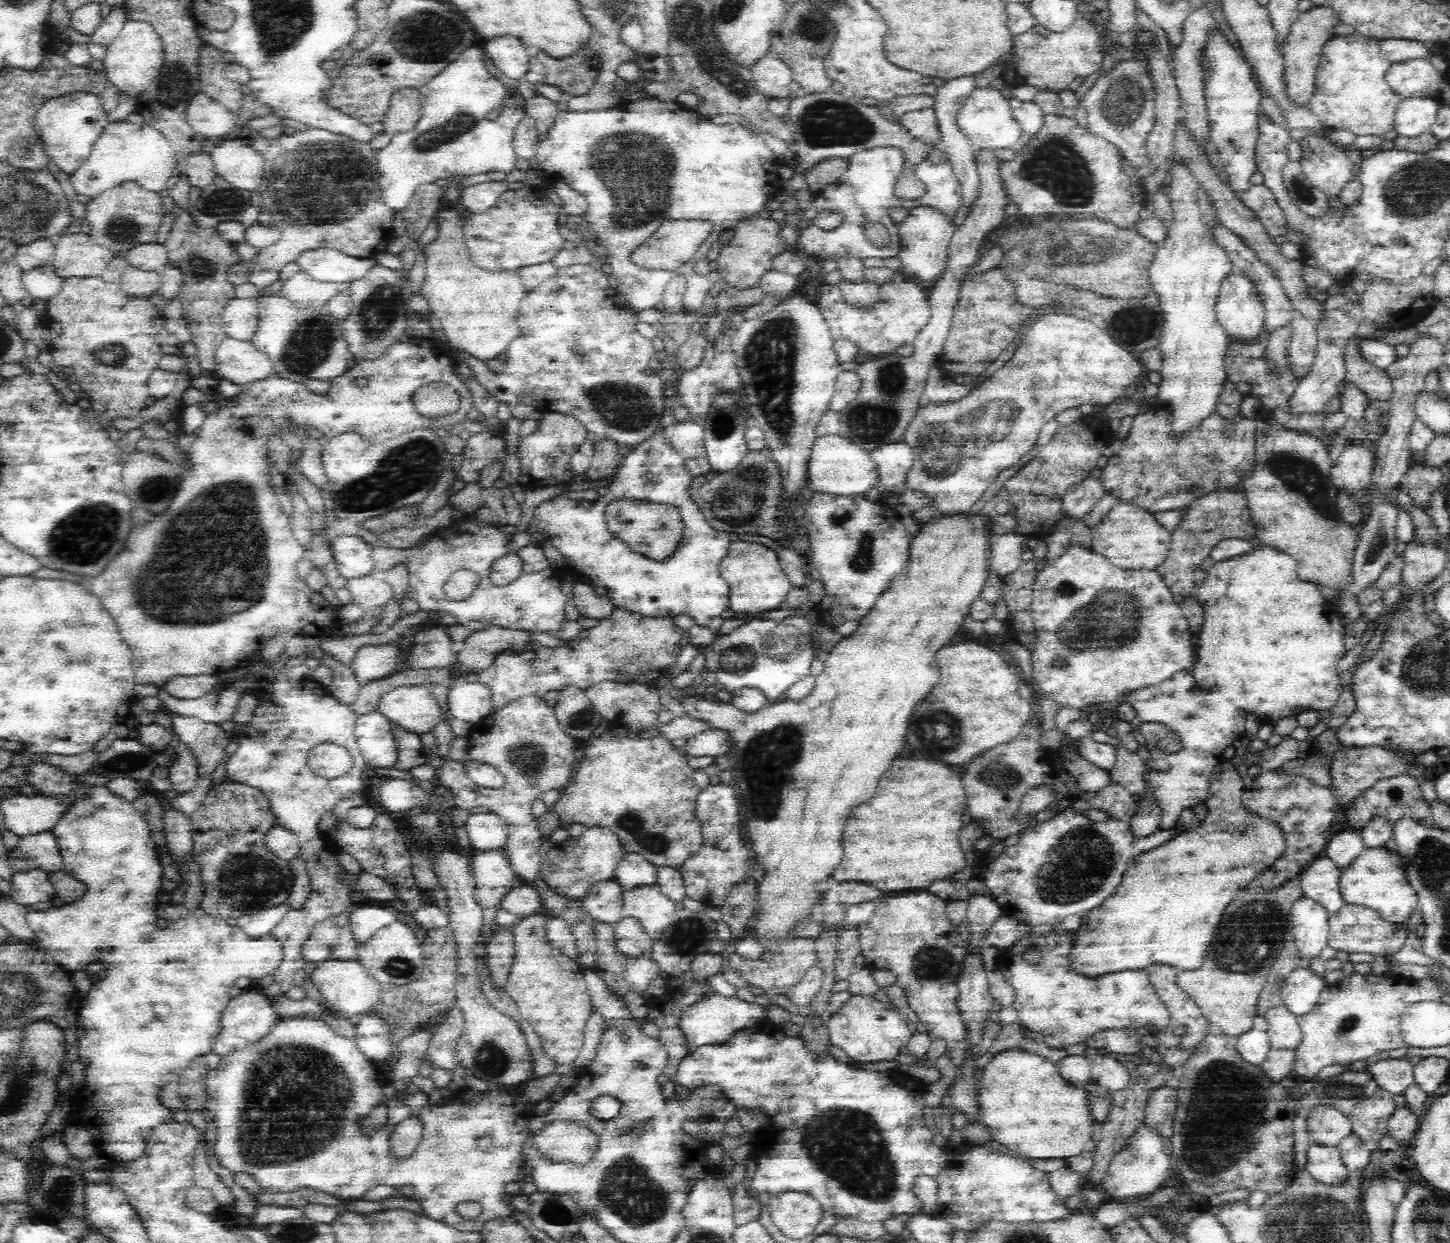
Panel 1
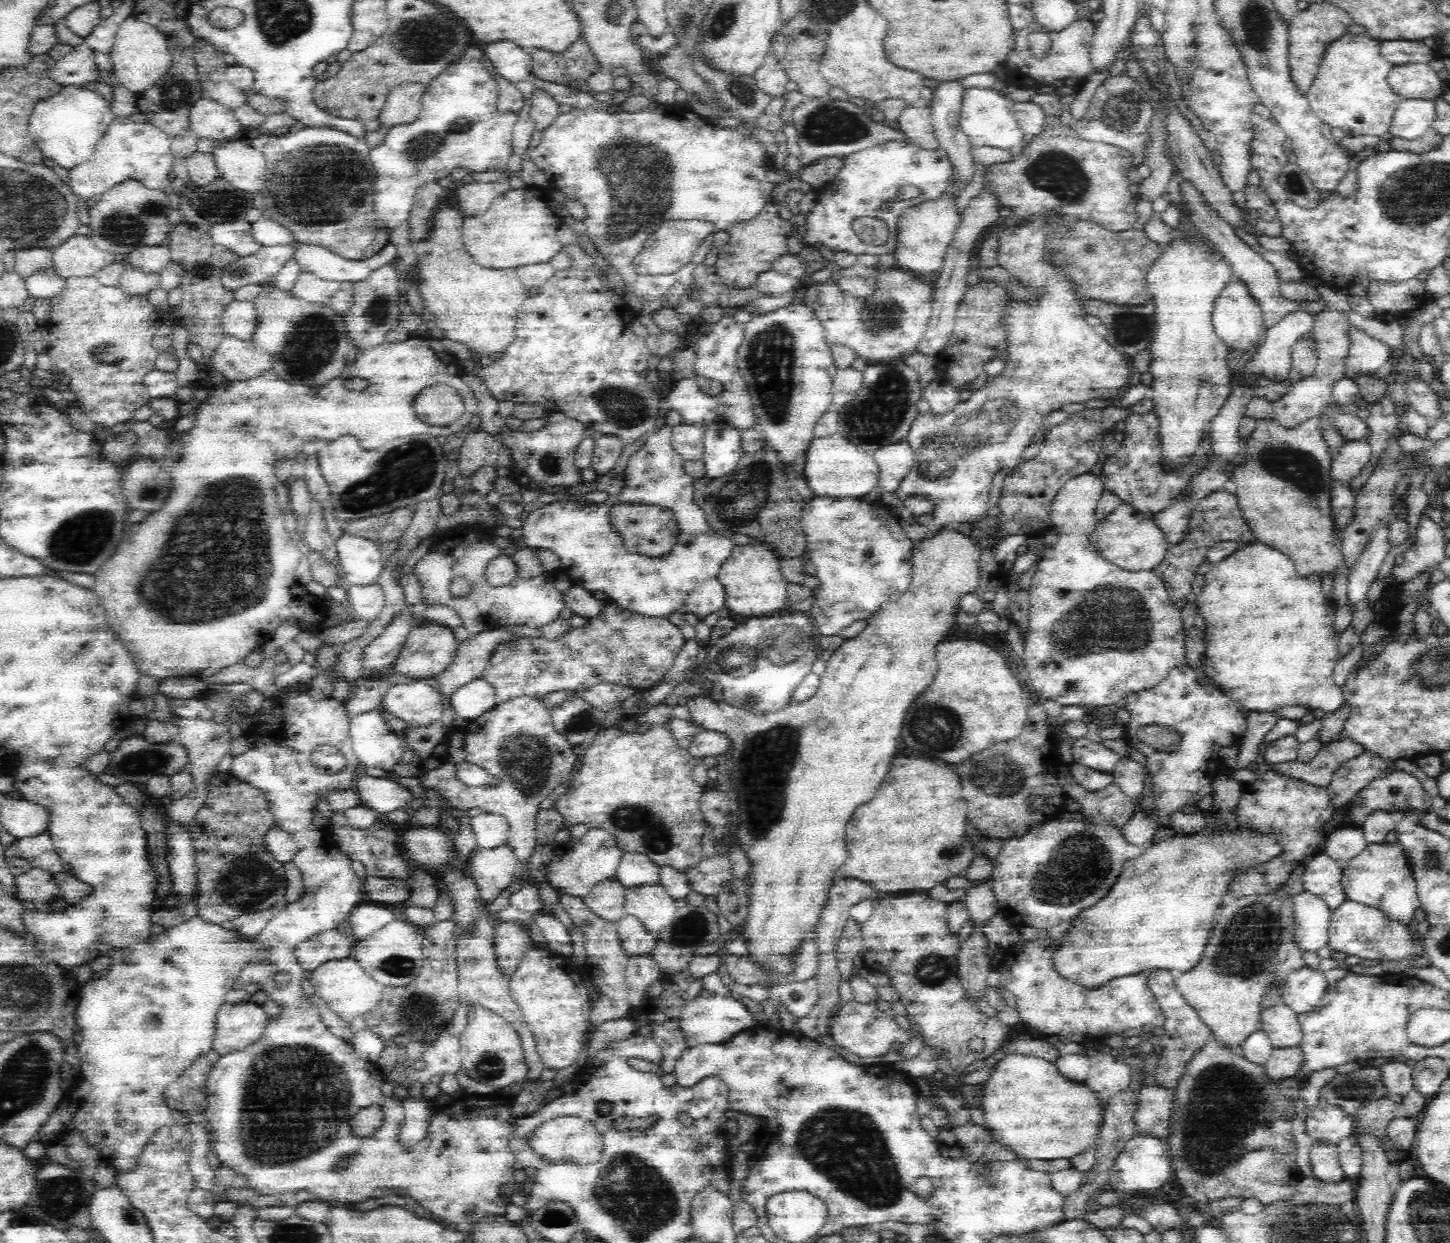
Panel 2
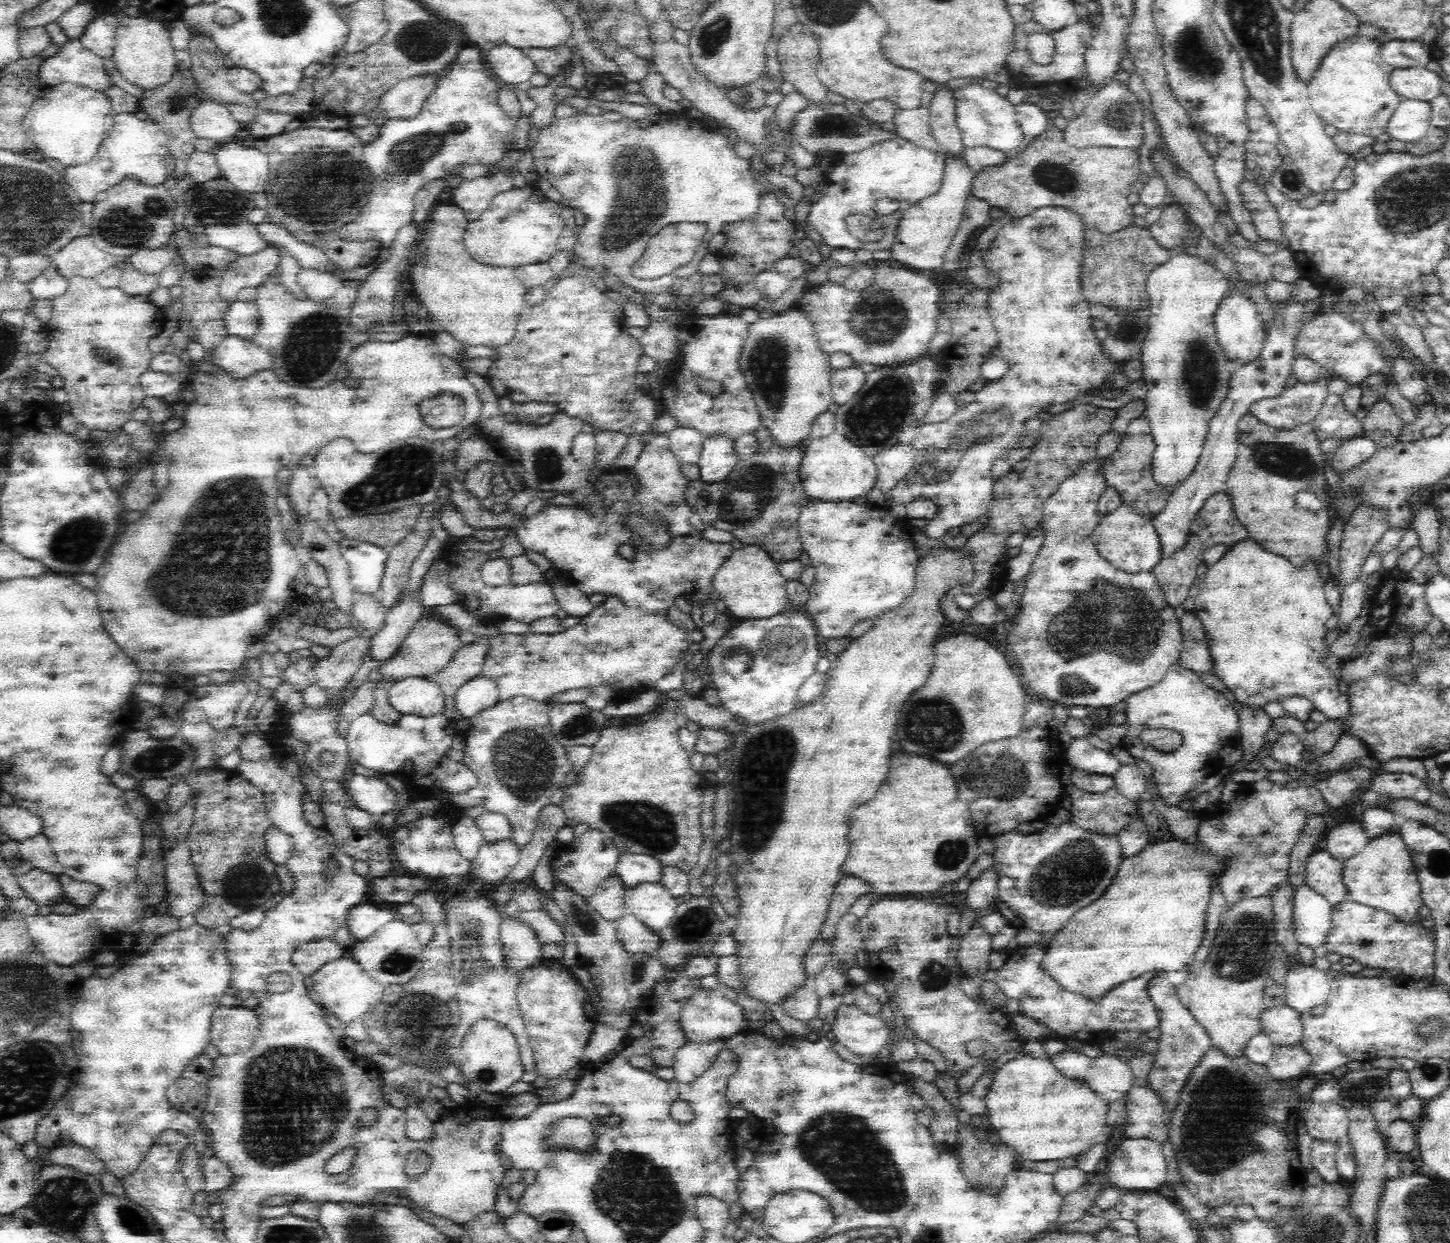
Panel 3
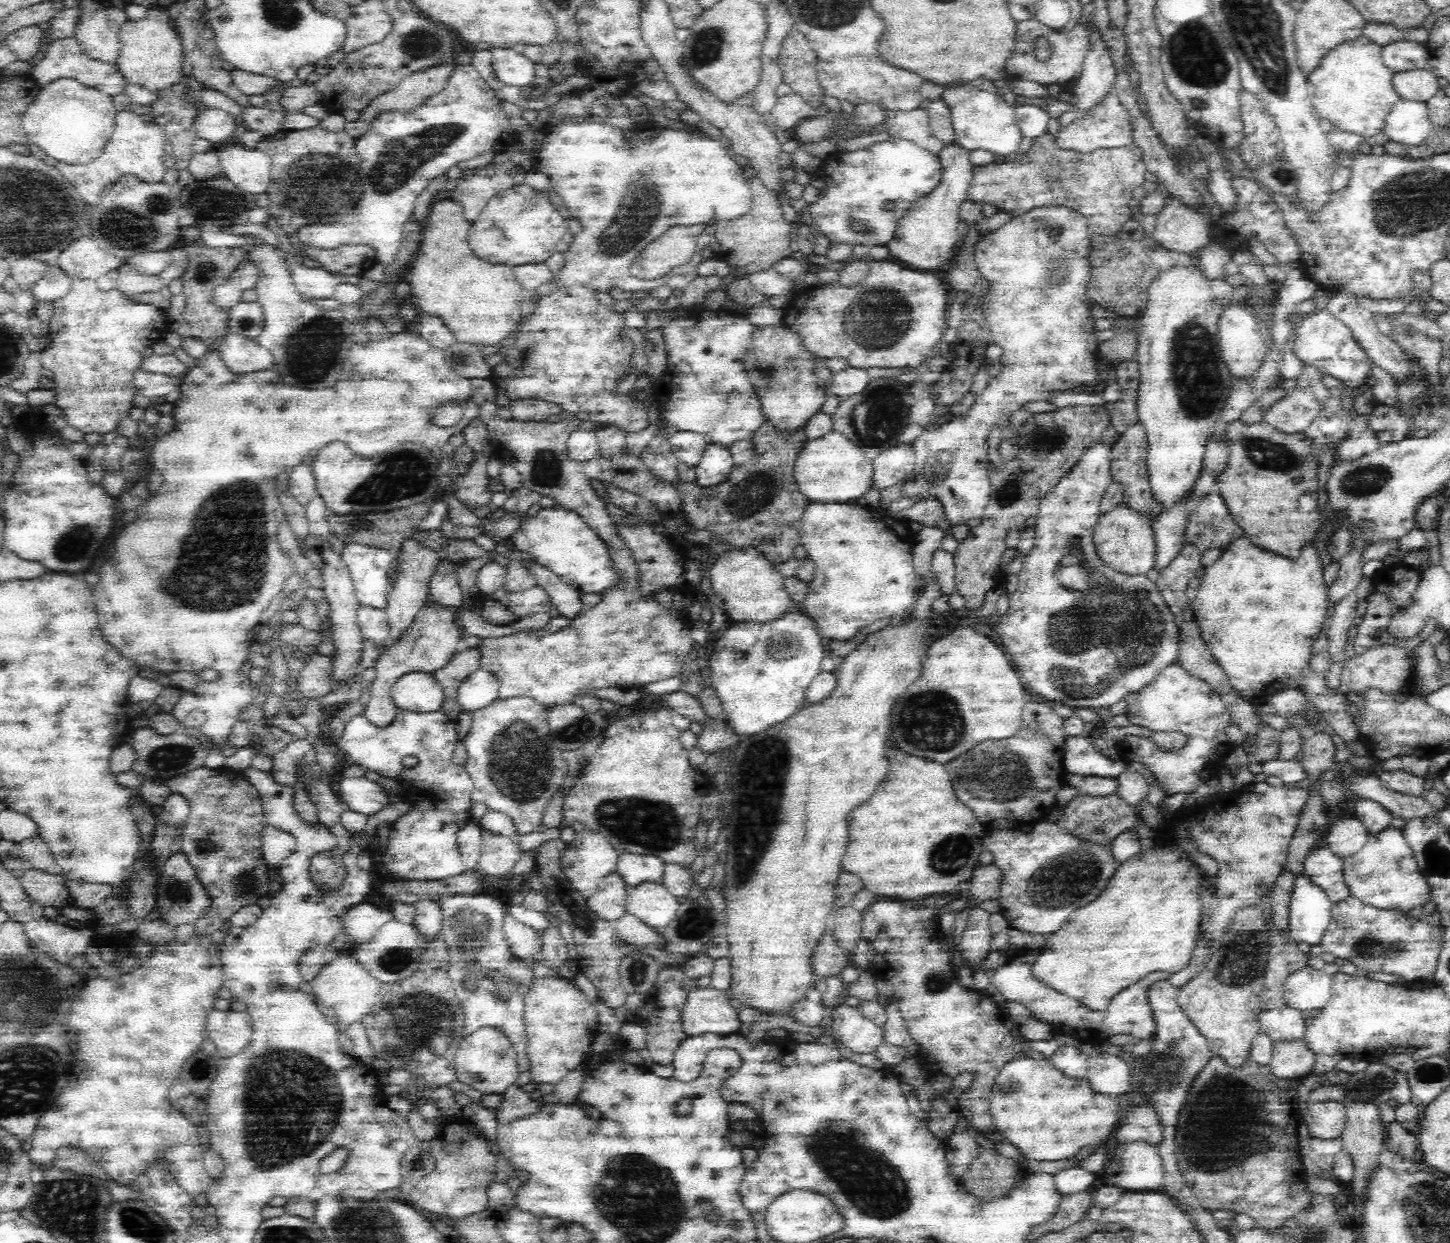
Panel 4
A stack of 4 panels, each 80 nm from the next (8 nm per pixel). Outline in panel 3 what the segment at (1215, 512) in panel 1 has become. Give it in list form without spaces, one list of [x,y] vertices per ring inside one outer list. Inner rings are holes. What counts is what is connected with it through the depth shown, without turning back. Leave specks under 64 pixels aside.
[[[1220,491],[1204,502],[1201,510],[1196,514],[1196,519],[1191,523],[1190,533],[1187,536],[1186,544],[1175,550],[1169,557],[1162,557],[1162,560],[1153,568],[1153,573],[1165,592],[1166,601],[1174,608],[1182,606],[1188,598],[1188,592],[1197,578],[1196,568],[1203,562],[1203,556],[1207,548],[1216,543],[1232,545],[1236,542],[1245,541],[1249,538],[1247,529],[1239,522],[1233,509],[1233,501],[1226,491]]]

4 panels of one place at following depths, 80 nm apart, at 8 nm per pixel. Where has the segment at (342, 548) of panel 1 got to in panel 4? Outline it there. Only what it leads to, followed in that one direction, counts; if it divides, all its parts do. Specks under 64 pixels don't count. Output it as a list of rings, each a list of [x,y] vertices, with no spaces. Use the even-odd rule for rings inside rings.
[[[344,543],[342,559],[350,571],[359,604],[384,609],[388,596],[388,567],[394,553],[364,543]]]

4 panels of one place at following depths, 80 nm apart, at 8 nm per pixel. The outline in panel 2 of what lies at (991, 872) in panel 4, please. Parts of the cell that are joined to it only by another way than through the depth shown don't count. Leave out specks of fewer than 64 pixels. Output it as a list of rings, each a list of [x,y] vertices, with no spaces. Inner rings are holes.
[[[987,881],[977,882],[974,888],[966,889],[964,905],[968,909],[969,919],[974,922],[974,930],[983,931],[986,922],[994,914],[999,914],[995,894]]]

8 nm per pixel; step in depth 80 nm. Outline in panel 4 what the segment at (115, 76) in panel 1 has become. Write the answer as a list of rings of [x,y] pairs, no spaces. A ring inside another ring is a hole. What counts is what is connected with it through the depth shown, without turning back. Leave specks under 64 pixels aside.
[[[155,9],[150,10],[142,20],[128,19],[119,26],[118,39],[122,46],[115,65],[126,83],[139,84],[150,92],[156,92],[179,81],[184,52],[181,38],[170,27],[169,18],[167,10]]]

